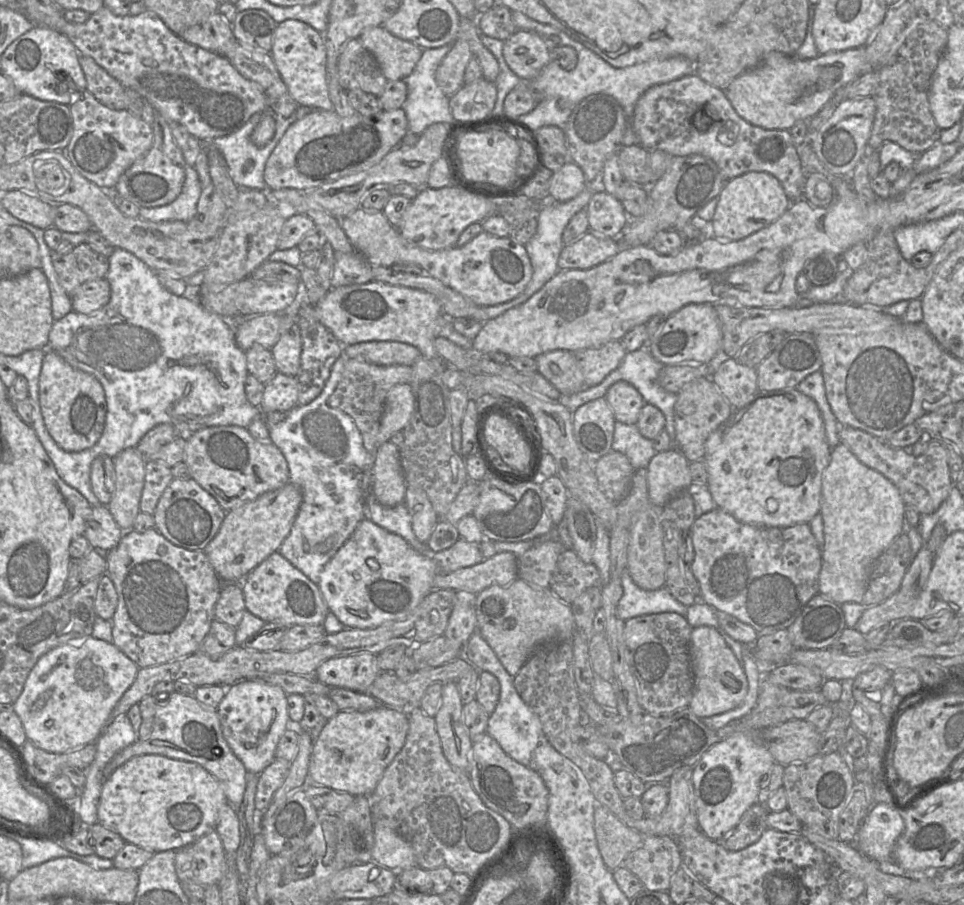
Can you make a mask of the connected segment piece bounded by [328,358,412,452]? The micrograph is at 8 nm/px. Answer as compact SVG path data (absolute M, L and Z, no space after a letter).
M347 358L342 377L328 399L328 405L349 415L361 433L364 447L368 452L375 452L380 421L388 391L396 384L409 383L412 367L408 365L381 366L361 360Z

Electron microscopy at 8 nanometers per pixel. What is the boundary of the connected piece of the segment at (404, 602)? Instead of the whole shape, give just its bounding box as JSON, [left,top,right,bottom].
[317,520,439,629]

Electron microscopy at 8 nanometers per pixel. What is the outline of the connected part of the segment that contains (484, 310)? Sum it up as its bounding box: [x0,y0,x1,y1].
[473,187,593,323]

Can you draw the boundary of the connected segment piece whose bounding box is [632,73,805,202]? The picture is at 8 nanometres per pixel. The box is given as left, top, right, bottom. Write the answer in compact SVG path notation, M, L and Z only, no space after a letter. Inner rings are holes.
M695 73L666 84L652 86L646 90L635 105L632 128L638 138L638 144L648 151L661 150L671 157L700 154L710 158L721 172L724 184L749 172L765 172L781 183L791 202L803 197L805 175L790 132L788 130L766 130L751 125L737 114L724 91L704 82ZM704 109L712 118L713 125L708 131L699 132L692 120L696 112Z

